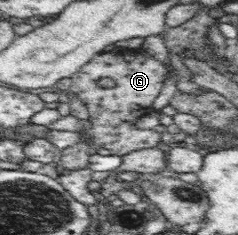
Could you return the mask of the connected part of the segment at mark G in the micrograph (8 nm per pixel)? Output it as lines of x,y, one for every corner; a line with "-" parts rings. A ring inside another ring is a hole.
129,50
120,54
104,51
97,54
72,77
69,92
74,93
89,112
90,136
94,147
110,149
112,155
125,156
137,149
152,148
161,141
161,129
139,129
133,119
143,117
163,89
163,81
172,66
159,62
150,54
-
103,81
115,81
114,87
103,87

